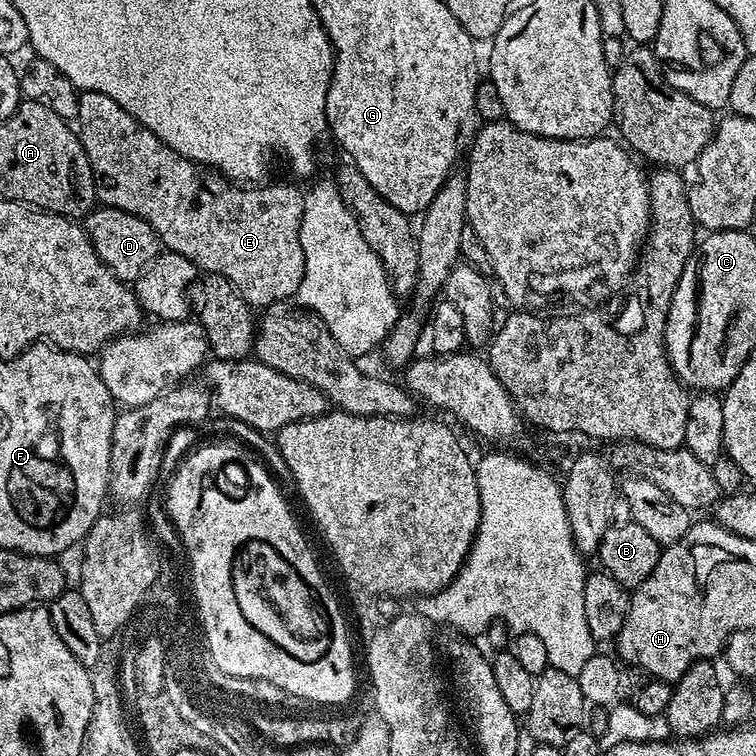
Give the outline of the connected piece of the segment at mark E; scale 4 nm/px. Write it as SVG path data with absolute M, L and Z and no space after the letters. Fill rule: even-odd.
M80 92L78 98L80 101L76 104L77 121L75 120L75 123L78 125L78 135L82 146L86 150L86 158L92 167L92 177L96 183L96 198L103 207L126 210L130 214L150 222L150 226L156 231L156 237L159 238L161 245L167 251L182 254L182 258L190 258L190 262L194 262L197 269L203 270L205 273L216 272L222 278L229 280L238 290L238 294L242 294L242 298L246 298L246 302L252 305L253 309L263 310L270 304L279 304L295 297L300 282L296 278L288 280L288 271L292 268L292 252L294 256L302 222L304 192L301 189L296 189L292 184L265 183L263 186L241 186L239 183L226 180L213 169L205 168L203 164L195 164L193 160L188 160L170 146L166 146L166 142L162 142L150 129L142 126L142 122L138 122L126 110L122 110L122 106L118 106L118 102L114 102L114 98L106 98L106 94L97 92Z

